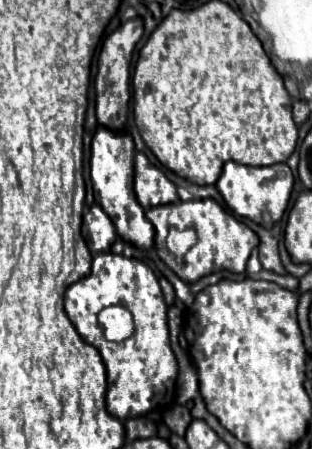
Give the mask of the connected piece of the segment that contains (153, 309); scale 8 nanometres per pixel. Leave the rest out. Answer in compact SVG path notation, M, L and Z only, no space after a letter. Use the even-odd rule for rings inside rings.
M111 251L95 255L91 273L65 291L65 313L81 339L93 345L103 359L107 371L107 409L111 415L117 419L139 417L175 401L177 359L169 343L167 305L157 276L148 265ZM109 305L123 305L133 313L135 333L121 343L107 341L97 321L99 311Z

